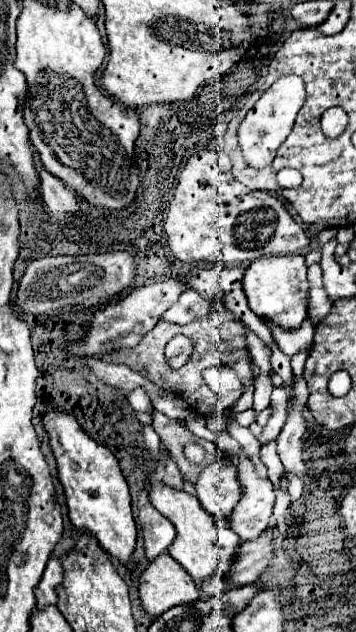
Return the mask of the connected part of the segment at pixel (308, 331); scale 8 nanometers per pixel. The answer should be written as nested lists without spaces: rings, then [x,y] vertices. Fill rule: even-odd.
[[[306,318],[304,324],[296,330],[286,330],[286,328],[278,328],[278,324],[268,324],[272,338],[276,340],[278,348],[286,354],[286,356],[294,356],[302,350],[310,350],[312,348],[312,340],[314,340],[314,328],[312,322]]]

